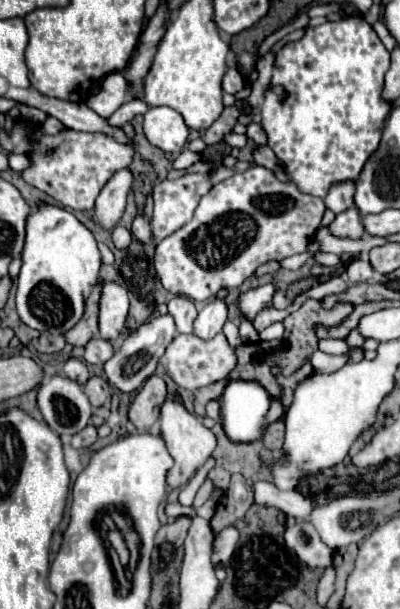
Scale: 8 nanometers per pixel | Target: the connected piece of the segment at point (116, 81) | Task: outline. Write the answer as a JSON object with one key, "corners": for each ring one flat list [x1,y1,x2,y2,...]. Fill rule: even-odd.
{"corners":[[112,72,104,78,102,88,96,96,92,96,86,106,92,108,98,116,102,118,110,118,124,102,126,102,126,80,122,72]]}

